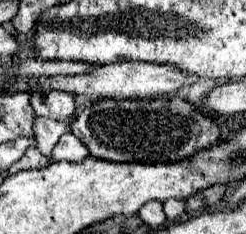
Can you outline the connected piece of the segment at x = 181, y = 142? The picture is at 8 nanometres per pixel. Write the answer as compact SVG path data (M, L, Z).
M181 97L173 99L103 99L85 107L71 123L73 135L97 159L163 163L181 161L219 139L219 129L209 117Z

